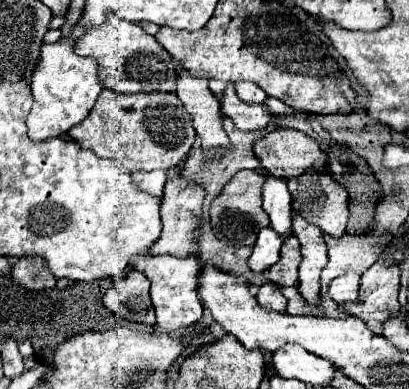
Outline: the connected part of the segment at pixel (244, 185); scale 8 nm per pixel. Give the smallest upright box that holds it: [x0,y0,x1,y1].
[209,170,269,246]

